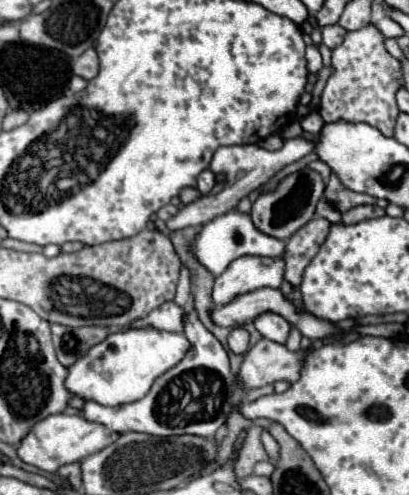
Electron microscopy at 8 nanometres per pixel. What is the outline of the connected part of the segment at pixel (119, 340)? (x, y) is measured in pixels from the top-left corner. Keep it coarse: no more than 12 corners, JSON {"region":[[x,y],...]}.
{"region":[[114,331],[64,387],[106,407],[142,399],[184,357],[182,333]]}

